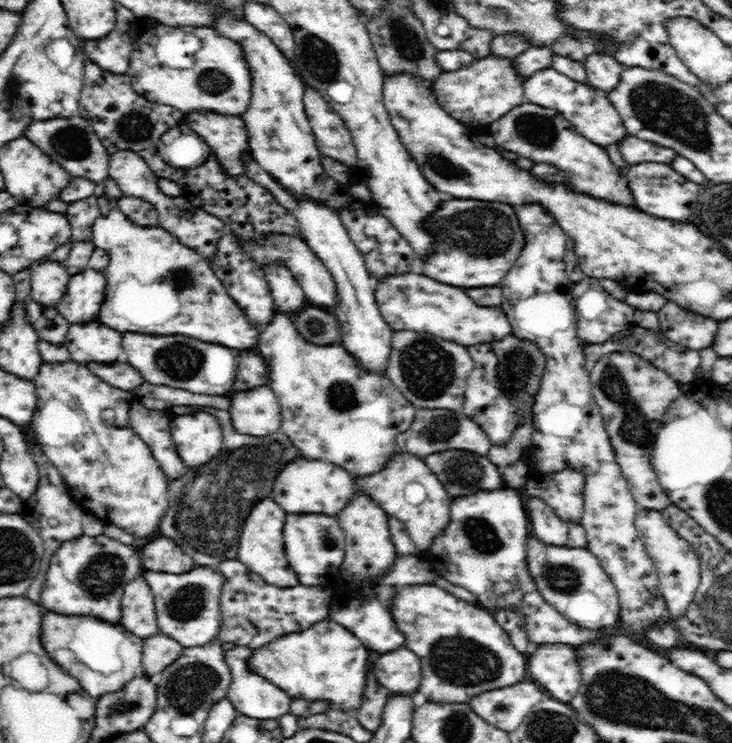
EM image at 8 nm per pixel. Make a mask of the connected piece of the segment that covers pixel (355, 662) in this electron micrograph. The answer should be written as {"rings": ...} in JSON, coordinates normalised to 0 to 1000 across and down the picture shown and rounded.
{"rings":[[[451,832],[432,837],[415,849],[385,856],[347,875],[342,883],[342,896],[357,908],[370,914],[377,923],[389,929],[393,935],[422,945],[448,945],[459,954],[482,960],[497,945],[497,925],[501,911],[504,875],[478,848],[455,837]]]}

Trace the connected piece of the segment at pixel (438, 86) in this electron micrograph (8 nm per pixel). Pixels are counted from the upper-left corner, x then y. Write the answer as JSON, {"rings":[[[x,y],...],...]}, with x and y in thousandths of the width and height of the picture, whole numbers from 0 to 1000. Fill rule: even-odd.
{"rings":[[[669,71],[661,78],[648,79],[634,92],[607,96],[602,104],[587,113],[609,153],[643,175],[649,175],[649,168],[653,168],[653,176],[664,176],[672,164],[690,156],[701,144],[721,139],[716,128],[719,105],[708,93],[705,79]]]}

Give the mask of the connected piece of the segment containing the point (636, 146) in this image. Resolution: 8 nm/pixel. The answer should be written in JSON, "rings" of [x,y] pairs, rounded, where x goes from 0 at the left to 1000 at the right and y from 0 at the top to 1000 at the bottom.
{"rings":[[[857,182],[844,191],[846,202],[855,219],[870,222],[877,218],[907,218],[915,221],[923,213],[923,205],[915,199],[876,188],[869,183]]]}

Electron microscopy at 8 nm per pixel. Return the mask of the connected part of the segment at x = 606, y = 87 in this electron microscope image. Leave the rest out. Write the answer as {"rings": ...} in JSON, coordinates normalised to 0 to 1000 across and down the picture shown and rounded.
{"rings":[[[809,69],[799,78],[799,93],[806,117],[822,120],[828,125],[839,122],[847,112],[847,101],[852,90],[835,73]]]}

